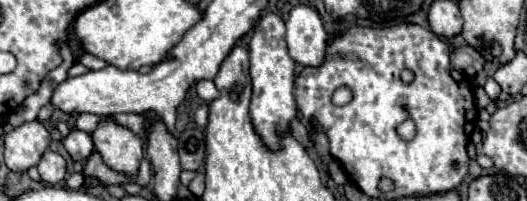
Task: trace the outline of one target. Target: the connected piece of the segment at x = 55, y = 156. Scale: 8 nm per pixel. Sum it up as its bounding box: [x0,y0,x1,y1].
[38,150,66,184]

